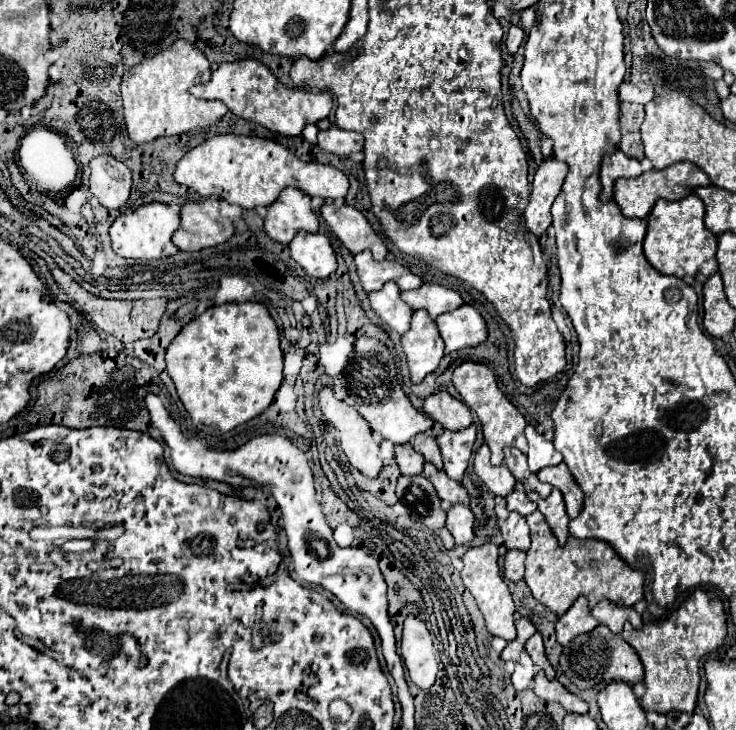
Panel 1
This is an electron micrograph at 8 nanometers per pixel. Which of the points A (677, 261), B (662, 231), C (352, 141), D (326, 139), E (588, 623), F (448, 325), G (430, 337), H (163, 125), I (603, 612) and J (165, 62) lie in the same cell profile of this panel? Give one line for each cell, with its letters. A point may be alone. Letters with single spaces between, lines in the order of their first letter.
A B
C D
E
F
G
H J
I

